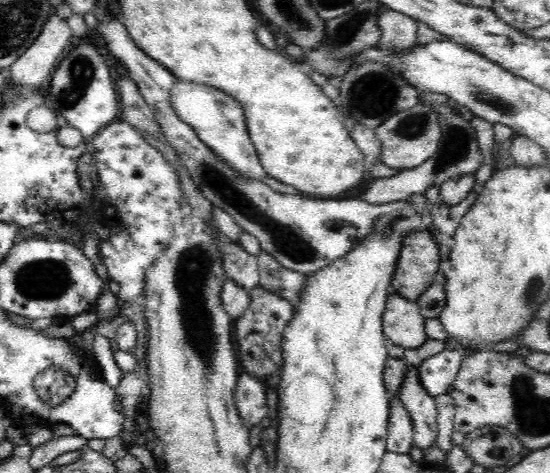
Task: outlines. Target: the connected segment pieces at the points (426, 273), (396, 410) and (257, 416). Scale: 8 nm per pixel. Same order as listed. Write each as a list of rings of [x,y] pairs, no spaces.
[[[428,229],[409,230],[404,235],[396,270],[391,282],[391,291],[417,301],[421,294],[438,280],[443,264],[440,248]]]
[[[391,397],[390,418],[387,426],[387,450],[410,454],[413,444],[413,424],[410,413],[402,401]]]
[[[248,373],[239,375],[235,401],[243,423],[248,427],[257,426],[268,414],[266,403],[267,385]]]

